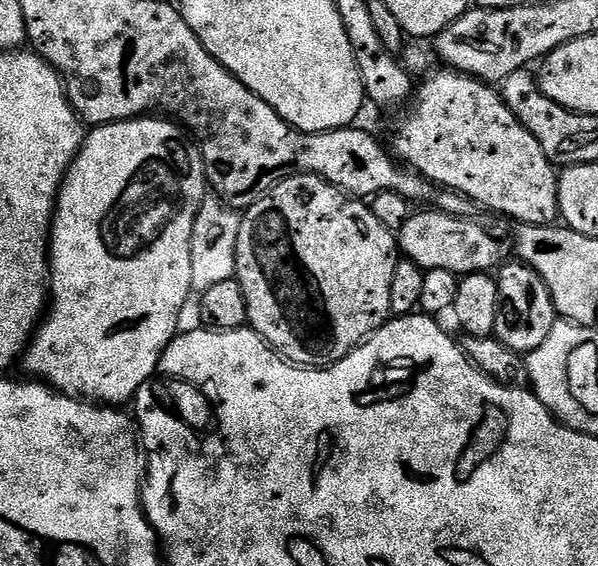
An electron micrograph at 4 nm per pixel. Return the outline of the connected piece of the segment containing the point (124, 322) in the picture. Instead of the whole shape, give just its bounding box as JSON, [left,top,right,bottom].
[23,115,207,406]

